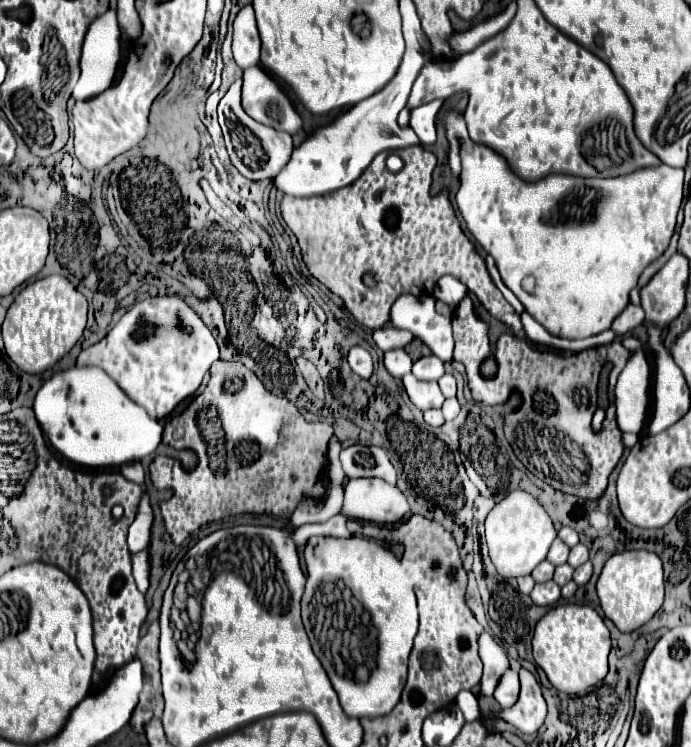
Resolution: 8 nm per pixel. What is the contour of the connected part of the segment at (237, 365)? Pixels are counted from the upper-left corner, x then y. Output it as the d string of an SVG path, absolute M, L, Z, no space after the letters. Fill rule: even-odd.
M216 360L210 368L206 390L194 402L214 404L226 434L226 474L222 484L208 484L208 472L188 472L168 456L156 456L150 464L154 488L172 488L174 496L160 502L166 532L180 546L200 526L232 516L236 512L272 514L286 518L302 496L318 498L324 494L320 474L326 466L326 446L332 426L326 422L306 422L290 400L270 394L258 376L242 362Z

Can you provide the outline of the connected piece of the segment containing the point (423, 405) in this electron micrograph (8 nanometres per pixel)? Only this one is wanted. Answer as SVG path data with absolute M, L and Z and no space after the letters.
M406 374L402 380L404 380L406 394L410 396L410 402L416 408L428 410L428 408L440 408L442 406L444 396L438 388L438 382L422 382L422 380L414 378L412 374Z

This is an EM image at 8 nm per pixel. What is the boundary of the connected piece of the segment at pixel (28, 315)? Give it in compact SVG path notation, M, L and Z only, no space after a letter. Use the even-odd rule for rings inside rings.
M54 274L30 282L8 308L6 320L2 324L8 358L26 374L42 374L64 354L68 354L80 340L86 326L86 312L86 298L64 276Z

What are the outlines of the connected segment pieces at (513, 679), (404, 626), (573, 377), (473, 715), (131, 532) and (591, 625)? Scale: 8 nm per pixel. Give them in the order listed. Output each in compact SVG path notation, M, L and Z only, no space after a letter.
M506 670L502 674L496 690L494 690L494 698L498 700L498 704L502 708L510 708L514 704L514 700L518 698L518 688L520 688L520 684L518 684L518 672Z
M320 538L308 540L306 550L308 582L302 596L302 622L310 644L338 694L342 710L352 718L386 716L398 704L406 684L406 662L412 650L412 640L418 632L416 594L406 580L400 560L370 538Z
M466 296L461 300L454 312L452 319L452 330L454 334L454 351L453 359L462 362L466 366L466 376L468 376L468 386L472 390L472 398L476 402L482 404L504 404L508 400L508 396L516 390L522 396L522 406L516 412L510 412L506 416L506 424L504 424L504 434L506 440L510 442L514 454L518 456L518 460L540 480L544 480L546 484L550 484L554 490L560 490L564 494L574 494L580 498L590 498L596 500L604 494L606 484L608 484L608 476L614 470L614 466L618 464L624 446L620 442L620 429L616 422L615 396L610 398L611 405L607 408L607 430L594 434L592 432L592 414L596 410L596 388L598 388L598 378L600 372L606 364L612 364L612 370L609 373L608 389L614 391L620 370L624 368L626 360L630 358L630 352L620 344L620 340L608 344L608 346L600 346L600 348L590 348L572 356L566 354L558 354L552 350L538 350L534 346L530 346L526 340L516 338L514 334L502 334L494 352L494 358L498 362L498 374L488 380L480 374L480 364L486 360L486 356L490 354L490 344L488 344L488 326L486 322L478 320L474 314L474 304L472 300Z
M463 690L456 697L456 703L462 710L467 722L480 721L488 731L493 728L493 722L488 717L484 716L479 707L478 701L471 691Z
M145 491L144 500L140 502L140 514L136 516L136 520L128 529L127 545L132 554L140 552L144 546L148 546L152 520L154 520L154 514L152 514L152 508L148 504L148 493Z
M556 604L536 624L532 654L546 672L550 684L570 696L585 696L586 690L604 680L608 672L610 632L600 614L586 604Z

